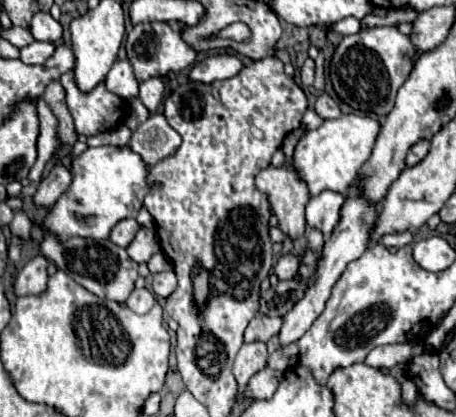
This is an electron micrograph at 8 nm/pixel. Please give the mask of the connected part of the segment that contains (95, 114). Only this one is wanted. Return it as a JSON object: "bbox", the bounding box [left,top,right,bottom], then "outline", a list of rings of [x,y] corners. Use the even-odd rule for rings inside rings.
{"bbox":[59,71,127,137],"outline":[[[71,71],[59,81],[65,89],[65,103],[73,115],[79,135],[91,137],[109,129],[117,129],[123,123],[127,105],[113,93],[107,93],[103,83],[99,83],[91,93],[79,93],[79,89],[75,89]]]}

